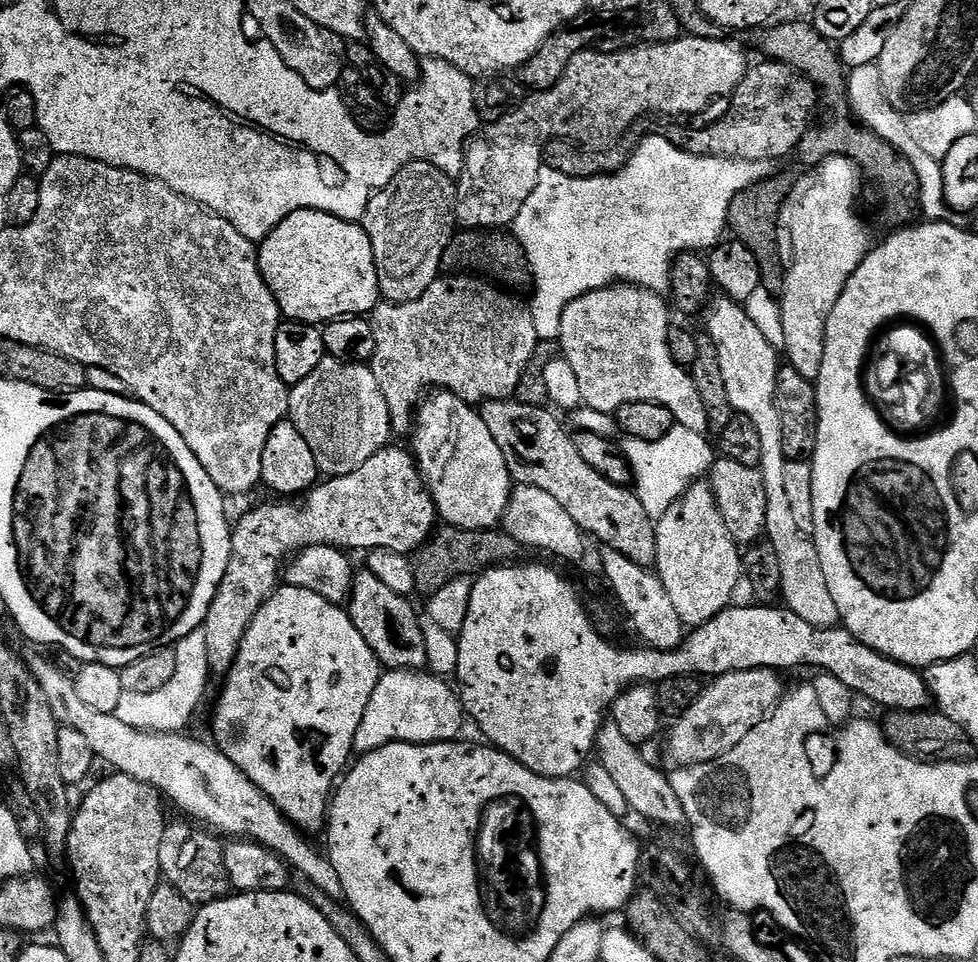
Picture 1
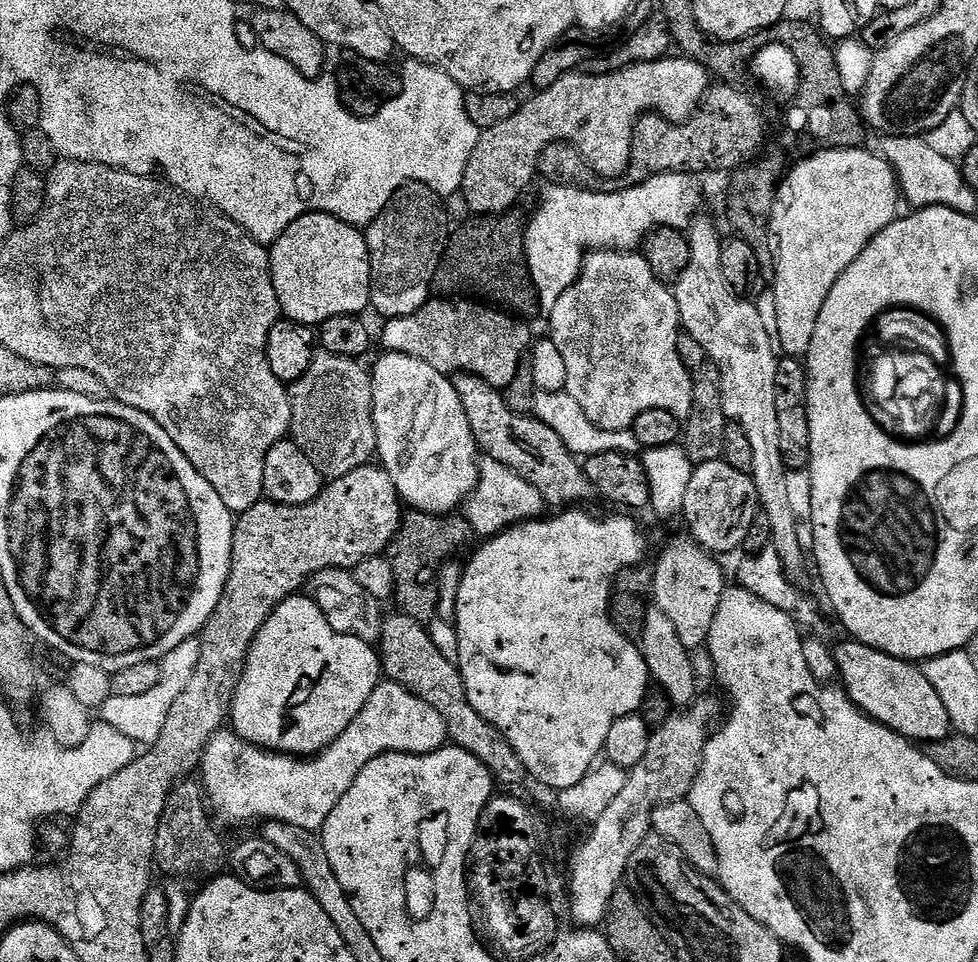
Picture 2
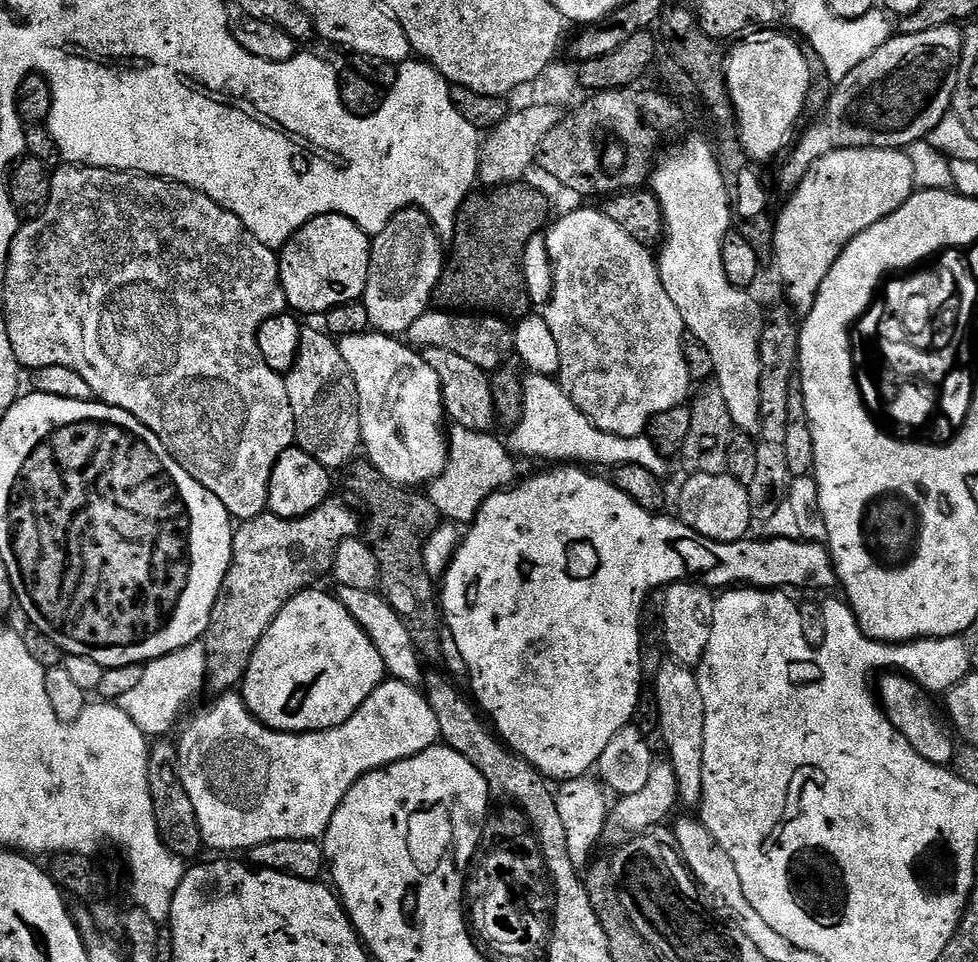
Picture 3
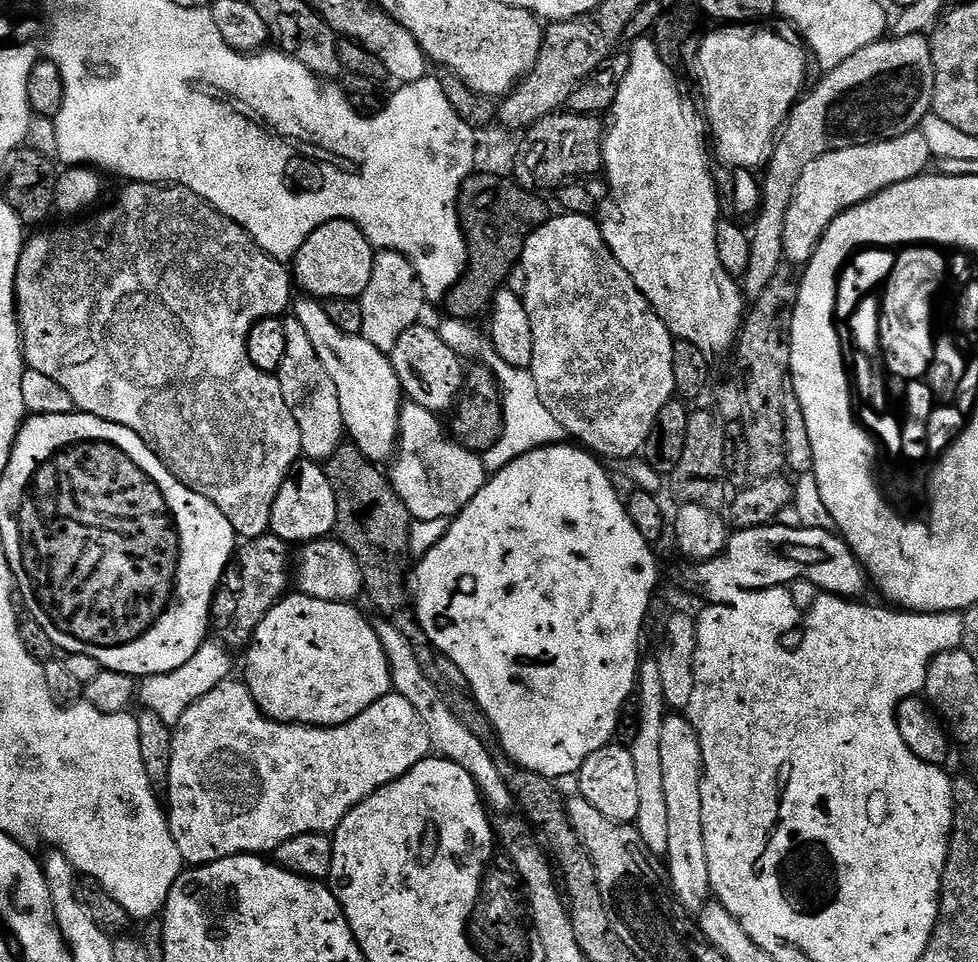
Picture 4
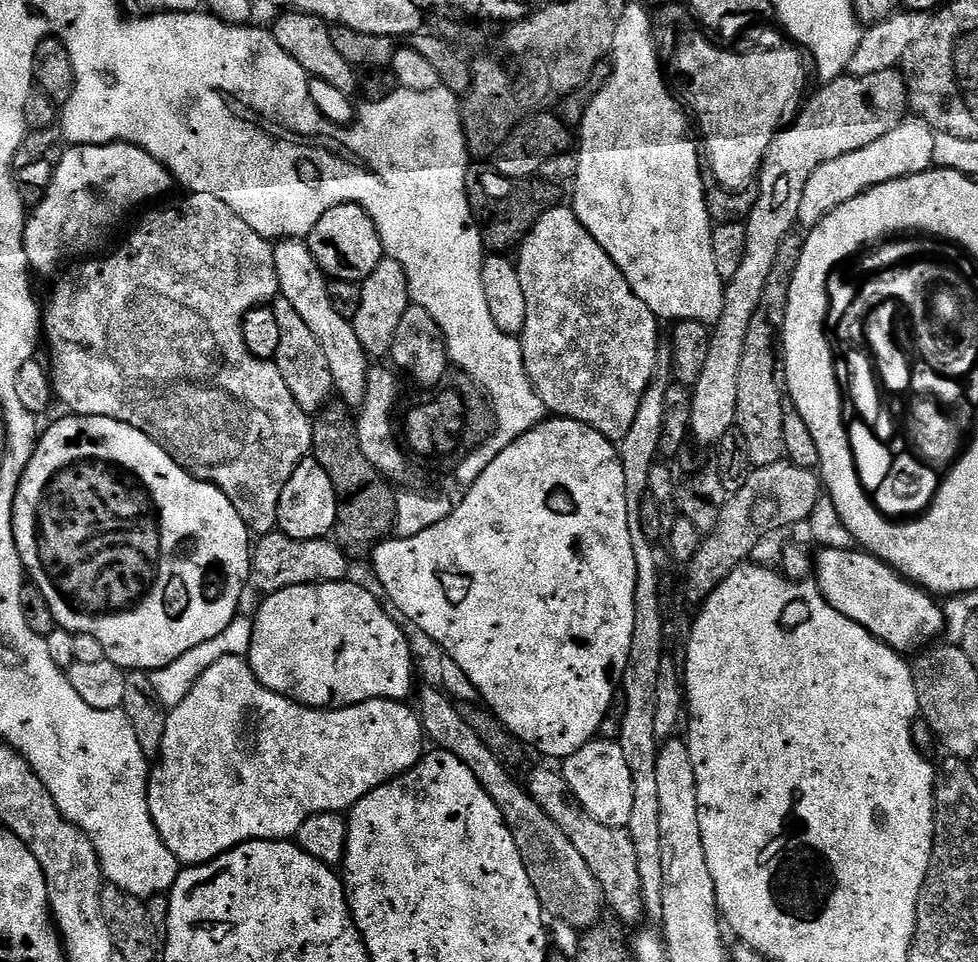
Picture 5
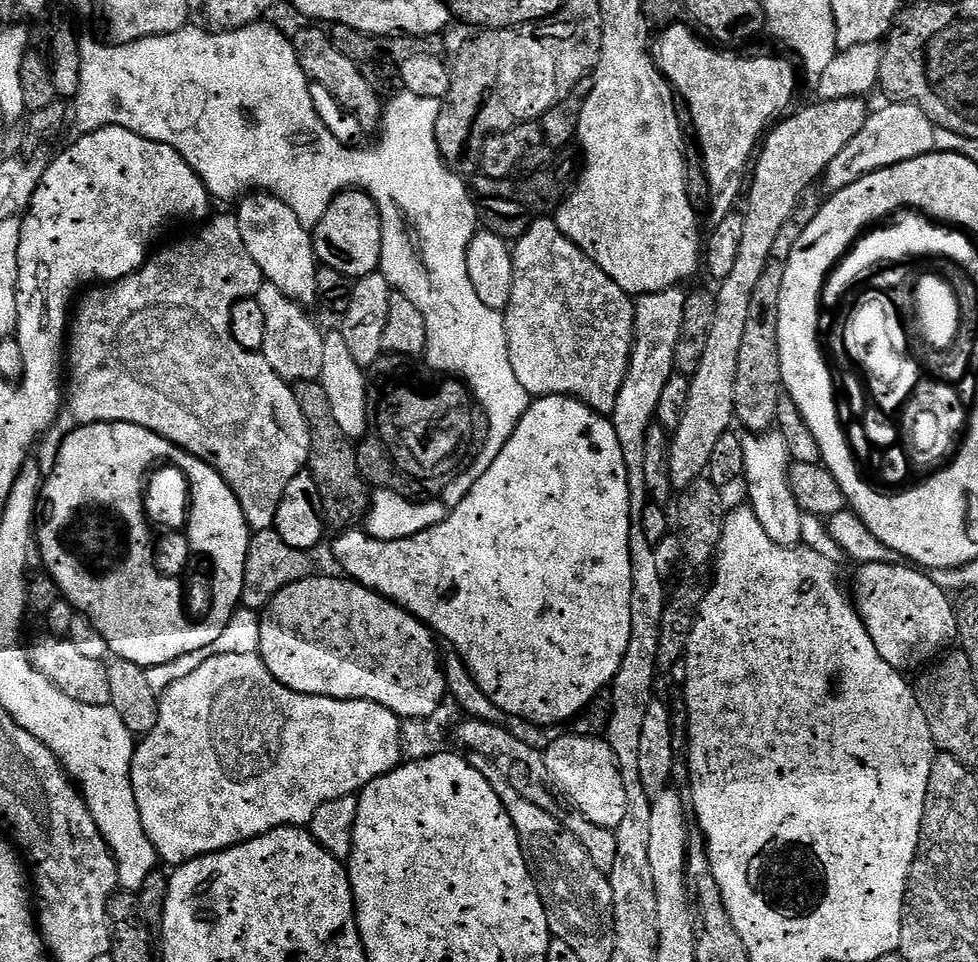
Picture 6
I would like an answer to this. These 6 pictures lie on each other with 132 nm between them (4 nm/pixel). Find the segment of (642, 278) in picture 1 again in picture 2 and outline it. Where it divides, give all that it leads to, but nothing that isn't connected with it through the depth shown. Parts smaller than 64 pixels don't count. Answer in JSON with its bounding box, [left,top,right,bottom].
[524,172,700,314]

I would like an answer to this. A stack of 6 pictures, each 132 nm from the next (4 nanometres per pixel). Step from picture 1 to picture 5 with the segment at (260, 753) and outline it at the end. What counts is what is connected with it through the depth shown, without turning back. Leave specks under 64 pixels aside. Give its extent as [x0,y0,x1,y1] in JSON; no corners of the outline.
[246,581,412,708]

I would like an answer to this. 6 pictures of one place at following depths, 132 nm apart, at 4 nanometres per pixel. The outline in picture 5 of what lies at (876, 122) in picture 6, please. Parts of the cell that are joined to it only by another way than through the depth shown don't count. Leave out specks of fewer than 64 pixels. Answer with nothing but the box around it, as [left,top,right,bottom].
[798,118,935,230]

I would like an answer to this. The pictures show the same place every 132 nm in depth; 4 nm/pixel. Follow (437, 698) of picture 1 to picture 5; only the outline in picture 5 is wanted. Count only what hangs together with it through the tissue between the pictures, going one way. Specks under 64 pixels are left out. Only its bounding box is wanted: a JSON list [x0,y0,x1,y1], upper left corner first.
[148,656,426,865]

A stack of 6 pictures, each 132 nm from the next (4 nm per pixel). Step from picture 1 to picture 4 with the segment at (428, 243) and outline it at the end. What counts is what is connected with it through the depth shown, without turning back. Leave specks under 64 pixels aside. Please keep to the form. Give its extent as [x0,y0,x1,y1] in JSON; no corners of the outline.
[358,250,426,354]

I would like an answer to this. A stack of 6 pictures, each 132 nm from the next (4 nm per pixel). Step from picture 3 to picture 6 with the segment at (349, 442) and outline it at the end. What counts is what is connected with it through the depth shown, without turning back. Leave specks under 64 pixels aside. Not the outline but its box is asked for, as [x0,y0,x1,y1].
[254,282,324,380]

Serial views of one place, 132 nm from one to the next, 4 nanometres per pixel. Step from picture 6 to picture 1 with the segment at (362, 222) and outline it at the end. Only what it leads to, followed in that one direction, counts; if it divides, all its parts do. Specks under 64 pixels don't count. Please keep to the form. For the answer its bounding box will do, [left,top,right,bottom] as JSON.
[258,208,382,326]

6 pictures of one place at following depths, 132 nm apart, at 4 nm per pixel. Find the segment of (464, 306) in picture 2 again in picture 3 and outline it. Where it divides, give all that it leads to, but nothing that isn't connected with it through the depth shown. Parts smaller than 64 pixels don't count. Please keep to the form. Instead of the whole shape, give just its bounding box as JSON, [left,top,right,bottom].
[406,310,513,374]

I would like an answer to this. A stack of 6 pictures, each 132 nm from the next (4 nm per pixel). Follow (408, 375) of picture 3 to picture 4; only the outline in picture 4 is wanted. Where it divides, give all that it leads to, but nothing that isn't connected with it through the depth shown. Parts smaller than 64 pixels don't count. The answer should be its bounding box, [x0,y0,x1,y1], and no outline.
[294,299,402,461]

